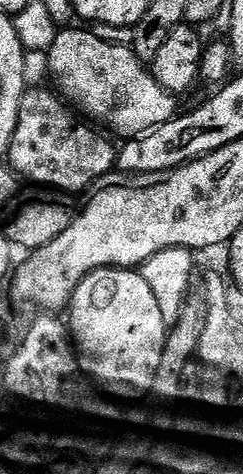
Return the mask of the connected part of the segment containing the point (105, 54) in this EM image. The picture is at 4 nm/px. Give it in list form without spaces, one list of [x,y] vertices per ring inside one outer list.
[[[62,28],[57,31],[48,57],[54,82],[59,87],[54,86],[60,91],[61,97],[77,107],[83,115],[91,114],[86,115],[91,119],[99,118],[118,130],[127,130],[127,135],[134,136],[175,117],[175,95],[161,86],[147,67],[146,70],[142,67],[141,60],[128,47],[118,42],[109,42],[90,30]]]

